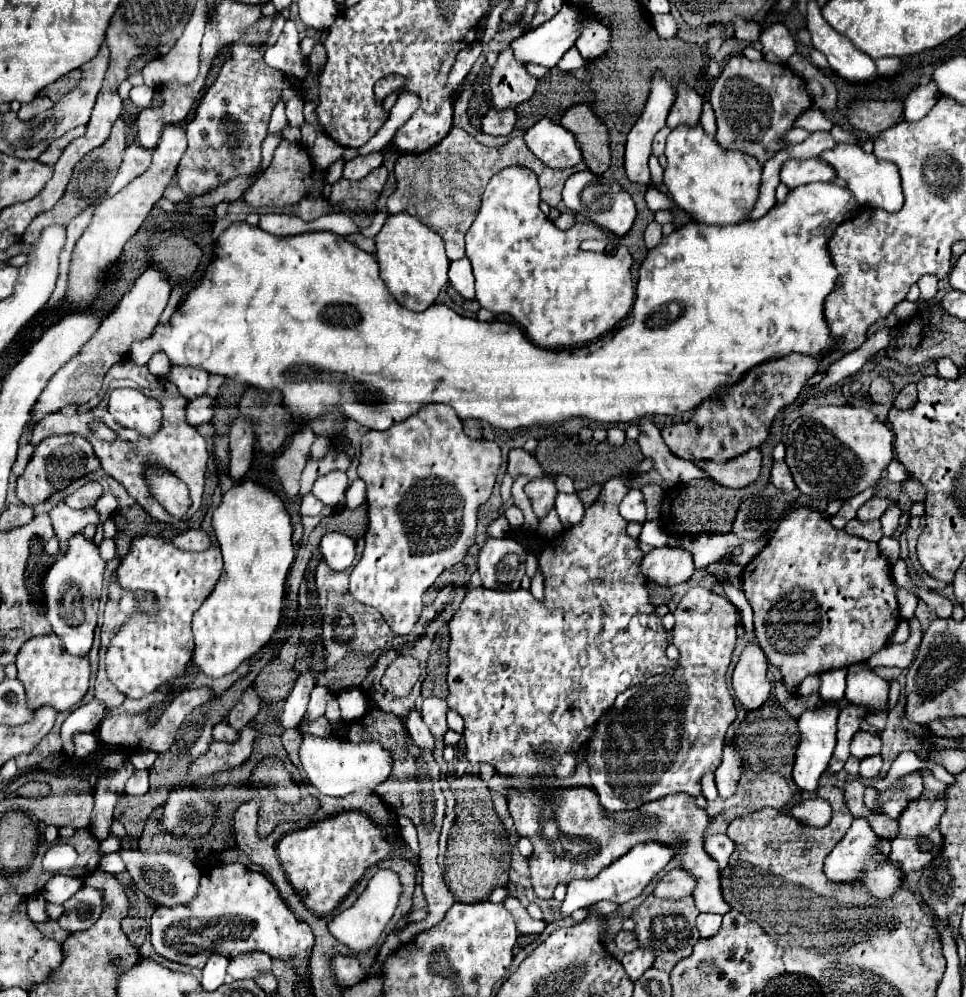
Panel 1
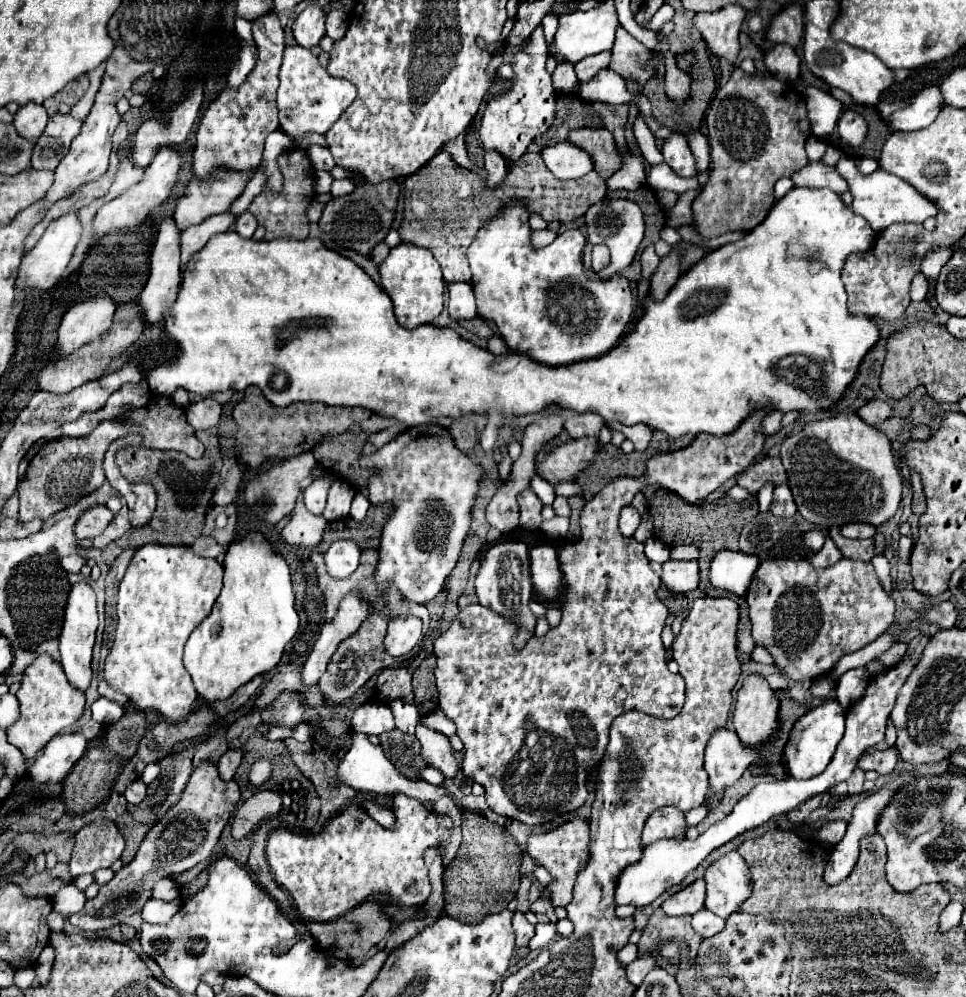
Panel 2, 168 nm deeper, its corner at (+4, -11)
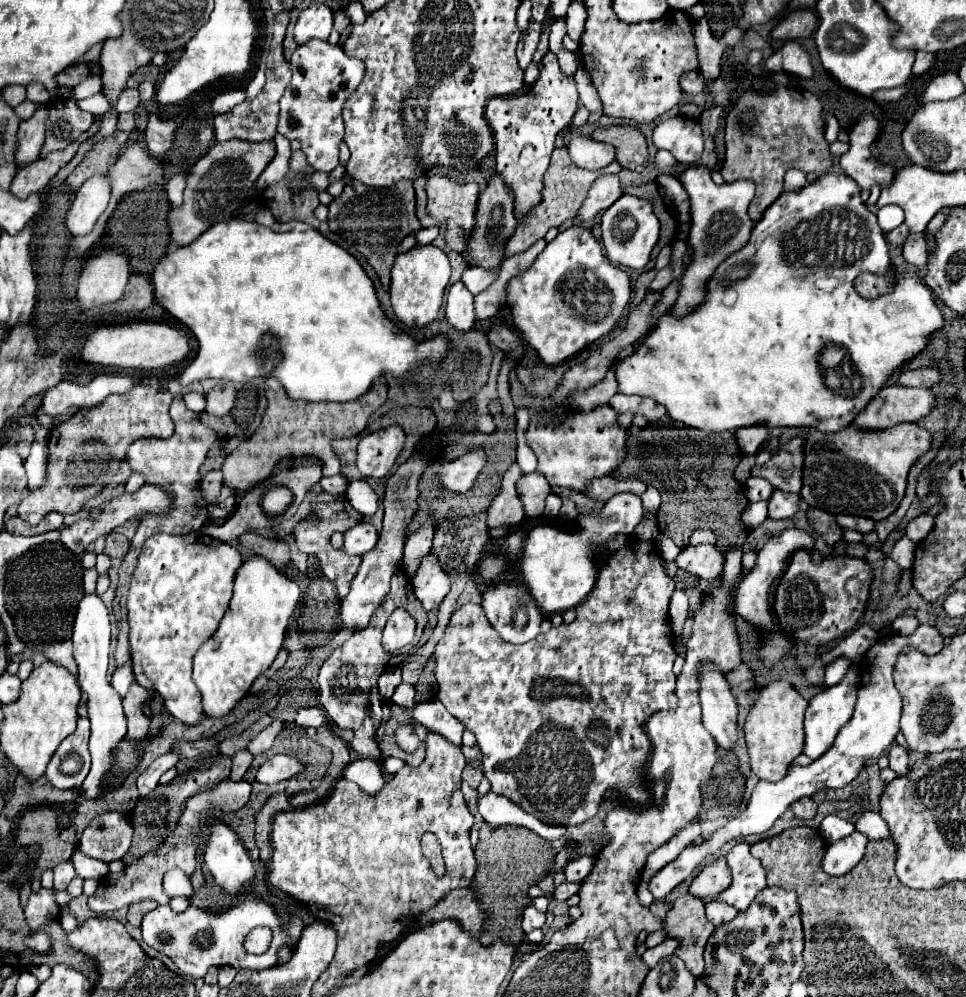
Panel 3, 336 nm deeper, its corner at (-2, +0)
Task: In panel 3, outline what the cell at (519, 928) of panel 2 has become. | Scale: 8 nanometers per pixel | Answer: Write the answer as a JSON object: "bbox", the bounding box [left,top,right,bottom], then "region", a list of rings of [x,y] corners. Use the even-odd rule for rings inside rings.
{"bbox":[522,904,546,934],"region":[[[532,904],[524,910],[522,928],[524,928],[524,932],[526,932],[526,934],[528,934],[528,932],[532,932],[534,928],[542,928],[542,926],[544,926],[544,922],[546,922],[546,914],[544,914],[544,912],[540,912],[540,910],[536,910]]]}

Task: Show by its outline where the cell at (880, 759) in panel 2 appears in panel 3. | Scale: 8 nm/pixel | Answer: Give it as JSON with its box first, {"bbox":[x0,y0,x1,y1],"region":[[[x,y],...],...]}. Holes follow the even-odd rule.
{"bbox":[888,744,910,776],"region":[[[898,744],[892,746],[892,750],[888,752],[888,758],[890,758],[890,768],[898,774],[898,776],[906,776],[910,772],[910,766],[908,766],[908,752],[904,748],[900,748]]]}

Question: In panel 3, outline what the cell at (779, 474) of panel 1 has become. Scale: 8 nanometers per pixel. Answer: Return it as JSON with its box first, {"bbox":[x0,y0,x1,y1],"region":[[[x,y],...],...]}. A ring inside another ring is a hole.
{"bbox":[768,492,800,520],"region":[[[774,492],[768,500],[768,518],[772,520],[784,520],[798,512],[798,500],[800,496],[788,494],[788,492]]]}

